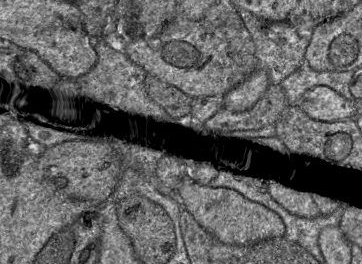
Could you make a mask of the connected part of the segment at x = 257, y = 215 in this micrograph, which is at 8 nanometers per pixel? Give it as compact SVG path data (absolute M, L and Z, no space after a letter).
M186 179L176 189L176 197L183 209L187 210L204 229L224 244L247 245L268 238L284 236L285 225L275 212L230 189L208 186Z

